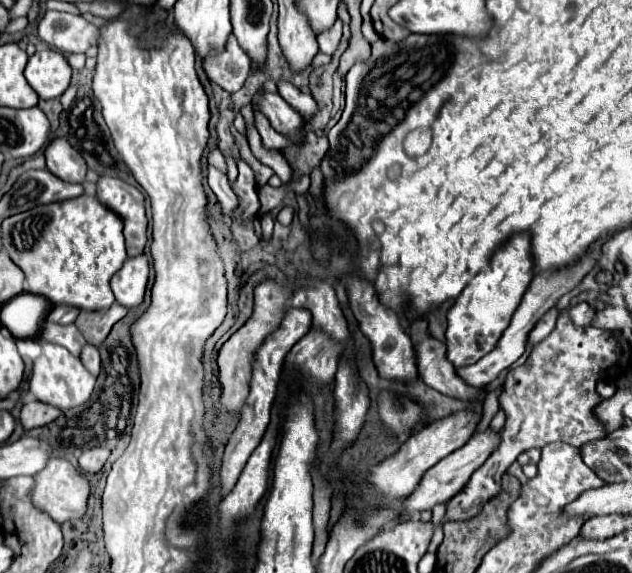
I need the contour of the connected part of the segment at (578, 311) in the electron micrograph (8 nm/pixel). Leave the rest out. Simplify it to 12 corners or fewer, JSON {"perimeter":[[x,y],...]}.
{"perimeter":[[587,303],[569,309],[571,321],[589,325],[595,311]]}

